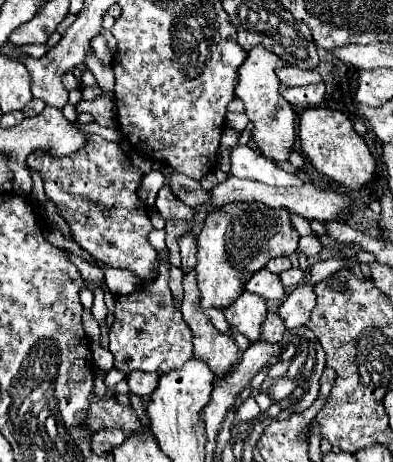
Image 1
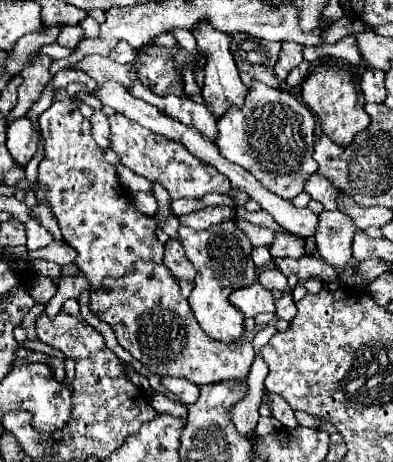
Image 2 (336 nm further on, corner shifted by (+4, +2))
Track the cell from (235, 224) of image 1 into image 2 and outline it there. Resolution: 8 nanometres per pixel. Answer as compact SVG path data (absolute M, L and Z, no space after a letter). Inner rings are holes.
M223 221L221 225L213 225L207 231L179 227L179 239L183 239L183 249L197 271L193 281L193 291L189 295L189 305L195 313L197 323L209 337L217 341L225 341L225 343L239 341L245 333L243 317L241 311L229 303L227 297L235 289L247 287L257 281L255 263L251 259L251 249L253 249L251 241L243 231L239 231L233 225L233 221Z

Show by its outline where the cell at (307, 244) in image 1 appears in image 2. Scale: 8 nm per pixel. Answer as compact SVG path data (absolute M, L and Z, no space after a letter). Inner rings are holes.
M235 219L235 225L237 225L237 229L241 229L249 237L249 241L253 241L255 247L259 247L259 245L267 247L275 239L275 233L271 229L261 227L261 225L253 225L253 223L245 221L245 219Z

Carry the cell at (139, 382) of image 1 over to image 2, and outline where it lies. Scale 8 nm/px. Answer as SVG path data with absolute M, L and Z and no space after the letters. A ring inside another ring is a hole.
M163 377L161 379L163 385L175 393L177 397L181 397L187 405L189 403L195 403L199 399L199 385L191 383L191 381L185 381L185 379L177 379L177 377Z

